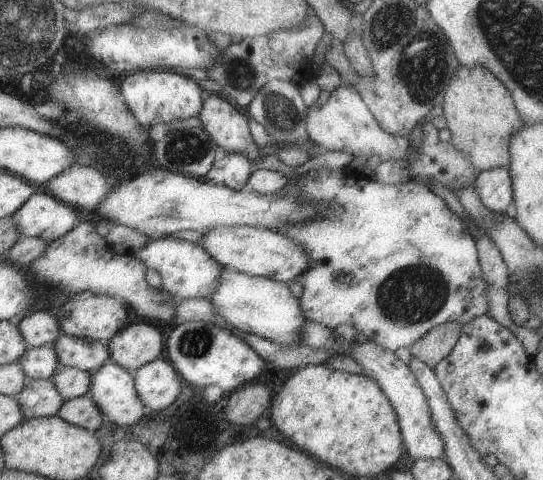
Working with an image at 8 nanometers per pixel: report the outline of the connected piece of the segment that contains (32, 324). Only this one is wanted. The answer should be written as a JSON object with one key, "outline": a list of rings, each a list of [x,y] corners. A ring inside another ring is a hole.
{"outline":[[[34,312],[34,314],[24,316],[18,322],[18,330],[20,330],[22,338],[26,340],[28,348],[52,346],[62,334],[62,328],[60,328],[56,316],[52,316],[48,312]]]}

